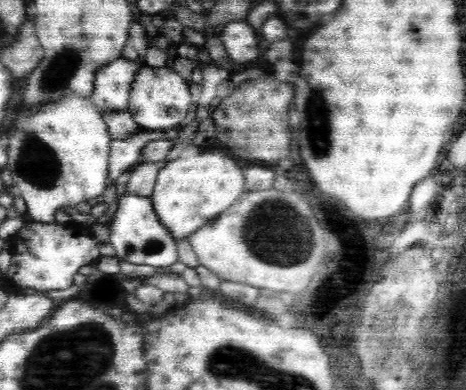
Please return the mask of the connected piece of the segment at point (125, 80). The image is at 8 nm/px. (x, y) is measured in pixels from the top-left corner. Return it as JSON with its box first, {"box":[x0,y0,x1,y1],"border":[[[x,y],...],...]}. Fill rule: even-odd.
{"box":[91,55,143,115],"border":[[[123,55],[109,64],[98,68],[94,74],[95,88],[91,94],[91,102],[101,111],[101,114],[107,115],[111,113],[122,113],[128,111],[128,102],[132,85],[137,76],[137,72],[143,66],[139,65],[137,61],[129,60]]]}

